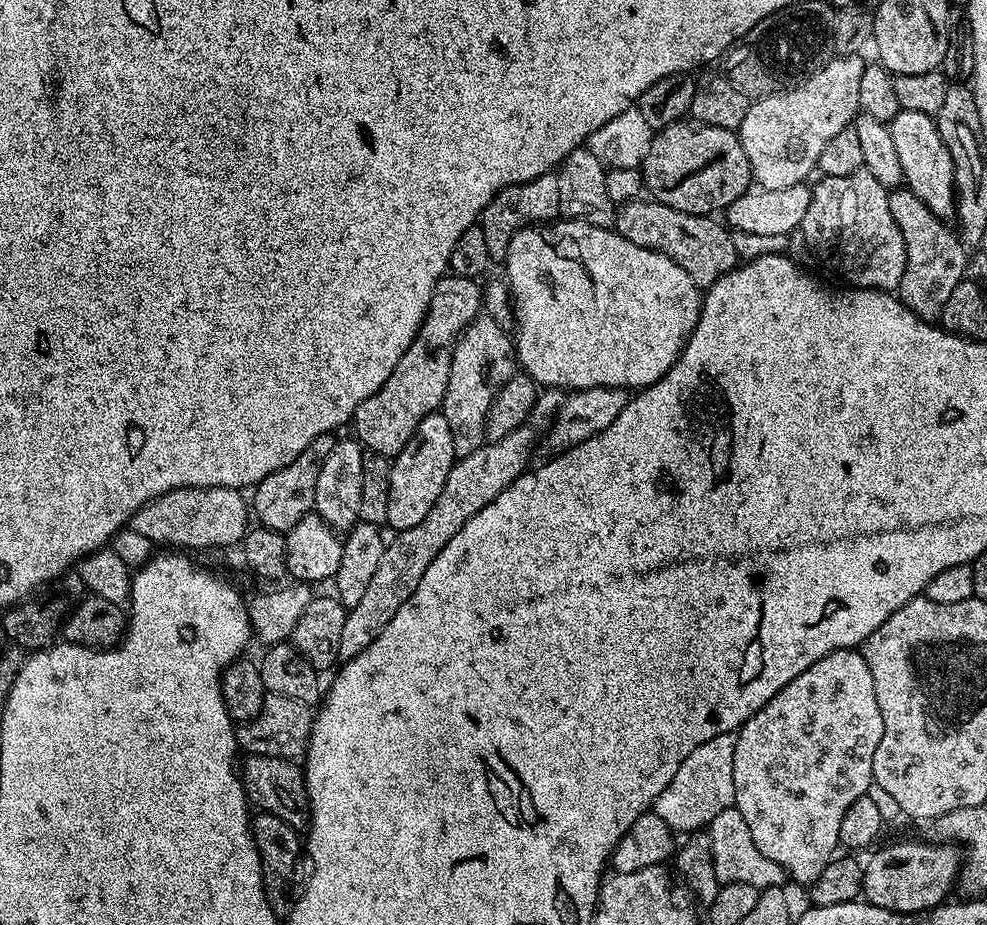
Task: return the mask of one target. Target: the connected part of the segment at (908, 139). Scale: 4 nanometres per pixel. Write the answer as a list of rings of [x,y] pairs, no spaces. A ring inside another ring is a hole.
[[[901,108],[894,119],[887,121],[887,125],[894,150],[898,153],[898,162],[902,165],[903,183],[939,220],[951,221],[956,216],[956,171],[935,119],[918,114],[918,110]]]

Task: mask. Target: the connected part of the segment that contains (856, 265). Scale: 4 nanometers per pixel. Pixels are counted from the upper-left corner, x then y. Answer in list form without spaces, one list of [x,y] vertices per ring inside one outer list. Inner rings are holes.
[[[863,170],[845,176],[820,176],[817,181],[811,185],[810,207],[798,229],[809,250],[829,264],[845,285],[895,293],[906,271],[906,242],[894,214],[890,214],[889,189]]]

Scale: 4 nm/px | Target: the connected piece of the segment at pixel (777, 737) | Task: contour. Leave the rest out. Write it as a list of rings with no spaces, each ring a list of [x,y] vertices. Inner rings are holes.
[[[839,648],[818,658],[814,666],[802,670],[798,678],[782,686],[782,690],[736,732],[734,806],[742,818],[746,818],[754,846],[758,846],[770,862],[778,862],[789,881],[811,886],[834,859],[834,853],[840,848],[838,830],[842,827],[842,817],[858,798],[869,795],[873,787],[872,767],[878,742],[882,742],[882,710],[878,710],[870,666],[866,666],[863,651],[856,648]]]

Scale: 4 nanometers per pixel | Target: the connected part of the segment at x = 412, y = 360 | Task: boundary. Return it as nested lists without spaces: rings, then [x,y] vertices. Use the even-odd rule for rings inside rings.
[[[445,274],[430,294],[430,306],[424,315],[422,326],[410,342],[406,354],[398,358],[394,374],[382,382],[382,386],[370,398],[366,398],[352,415],[351,427],[356,427],[355,439],[367,451],[395,458],[408,444],[416,427],[431,412],[444,403],[446,382],[450,378],[452,346],[457,336],[466,330],[470,321],[482,312],[482,288],[476,280]]]

